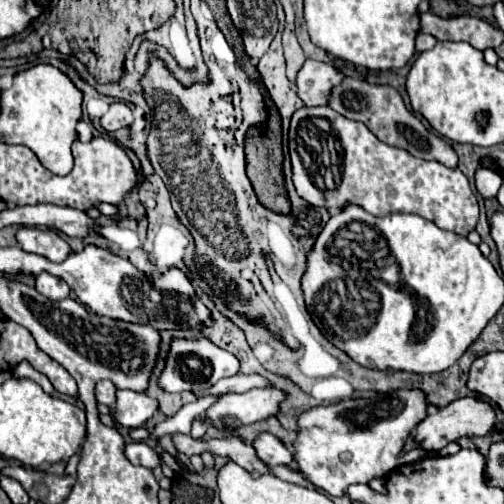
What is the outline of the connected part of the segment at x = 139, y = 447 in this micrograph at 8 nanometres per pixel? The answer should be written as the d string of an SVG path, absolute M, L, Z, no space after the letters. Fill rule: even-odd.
M144 441L140 443L128 443L124 447L124 455L128 457L128 461L132 465L142 465L142 467L148 467L148 469L154 469L160 465L160 459L158 459L158 453L148 447Z

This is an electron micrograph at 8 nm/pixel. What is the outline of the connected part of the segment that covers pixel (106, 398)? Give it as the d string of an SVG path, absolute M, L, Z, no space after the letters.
M102 379L96 383L96 401L102 405L108 405L108 407L112 407L116 403L116 387L112 381Z

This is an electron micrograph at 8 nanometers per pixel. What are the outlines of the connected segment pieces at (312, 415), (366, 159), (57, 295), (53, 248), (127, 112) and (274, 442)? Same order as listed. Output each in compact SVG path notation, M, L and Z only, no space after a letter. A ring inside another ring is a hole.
M418 389L412 391L392 391L384 395L368 395L358 399L344 399L326 407L312 407L298 417L298 433L292 441L294 465L296 469L316 487L324 489L334 497L344 497L352 483L368 483L376 477L386 477L396 469L398 453L402 451L410 431L426 417L426 395Z
M302 107L290 125L290 157L294 185L308 203L326 207L332 215L346 205L358 205L374 217L388 213L416 213L440 229L466 237L478 223L478 201L460 169L424 161L404 149L382 143L364 123L350 121L330 107ZM330 151L340 153L340 163L326 163Z
M40 273L40 275L36 277L36 289L38 289L44 297L48 297L48 299L52 299L52 301L62 301L62 299L66 299L68 293L70 293L68 285L66 285L64 281L60 281L58 277L52 277L50 273Z
M20 227L16 231L16 241L26 253L42 255L54 263L64 261L70 255L70 245L52 229L40 227Z
M112 103L110 109L106 111L106 115L102 115L102 119L100 119L100 127L108 133L118 131L122 127L128 127L132 123L134 123L134 113L124 103Z
M258 433L252 447L256 449L256 455L268 465L292 465L290 449L272 433Z

